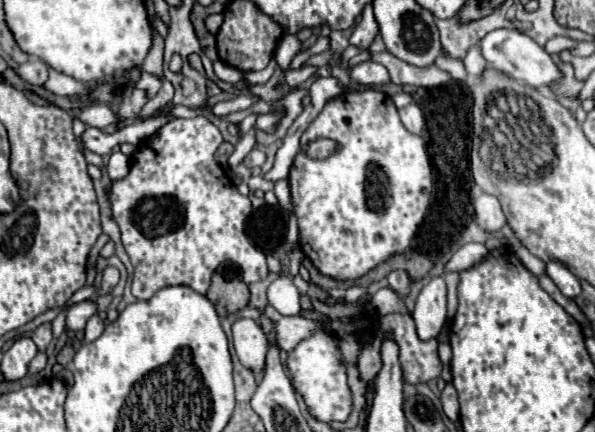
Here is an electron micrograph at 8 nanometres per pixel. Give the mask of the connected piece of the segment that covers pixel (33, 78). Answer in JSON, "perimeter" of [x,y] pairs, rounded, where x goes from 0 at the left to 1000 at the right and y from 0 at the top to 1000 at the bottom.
{"perimeter":[[[47,139],[27,157],[27,171],[47,194],[74,199],[81,185],[81,153],[71,139]]]}

